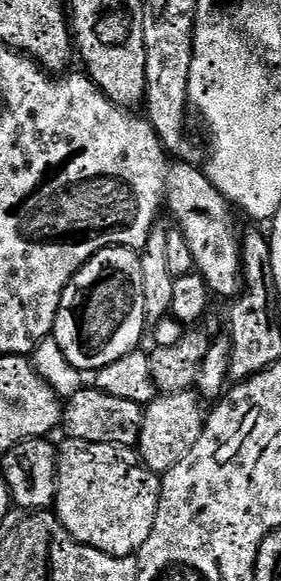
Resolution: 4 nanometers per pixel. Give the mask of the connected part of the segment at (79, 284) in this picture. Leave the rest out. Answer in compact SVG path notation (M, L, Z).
M105 248L97 252L71 278L63 290L51 336L57 340L63 358L82 374L95 374L111 362L138 351L141 335L147 332L143 314L143 270L141 257L131 248Z

